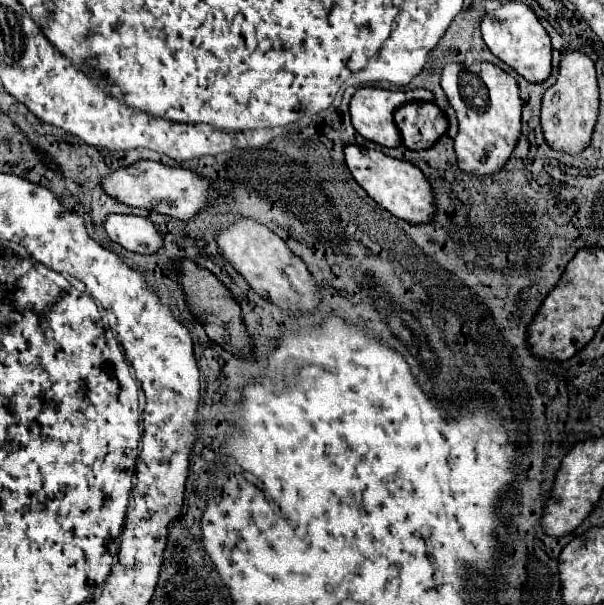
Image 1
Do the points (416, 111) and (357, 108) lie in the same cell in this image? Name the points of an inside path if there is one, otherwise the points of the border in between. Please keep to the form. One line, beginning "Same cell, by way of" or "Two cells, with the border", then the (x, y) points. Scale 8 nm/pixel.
Two cells, with the border (402, 145), (401, 135), (399, 134), (397, 125), (394, 121), (394, 113), (403, 104), (409, 102), (434, 102)

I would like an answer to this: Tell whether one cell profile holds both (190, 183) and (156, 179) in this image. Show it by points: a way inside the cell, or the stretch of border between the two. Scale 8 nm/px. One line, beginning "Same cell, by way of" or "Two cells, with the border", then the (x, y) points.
Same cell, by way of (156, 180)

